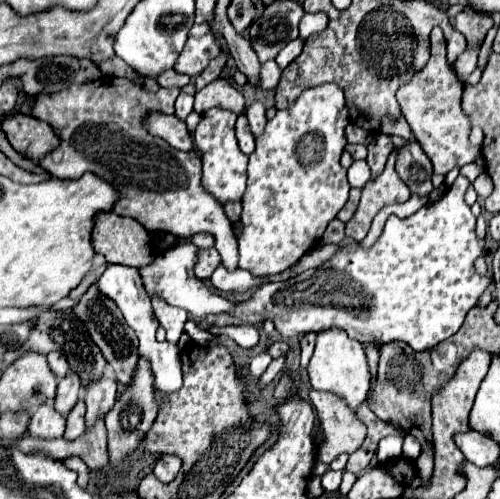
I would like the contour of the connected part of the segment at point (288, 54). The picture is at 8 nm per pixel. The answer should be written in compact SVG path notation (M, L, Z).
M300 37L288 42L276 57L276 62L280 68L284 69L290 62L294 61L302 52L303 45L304 40Z

